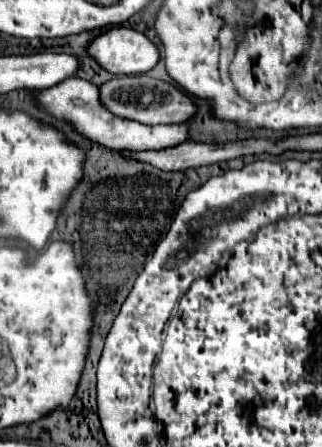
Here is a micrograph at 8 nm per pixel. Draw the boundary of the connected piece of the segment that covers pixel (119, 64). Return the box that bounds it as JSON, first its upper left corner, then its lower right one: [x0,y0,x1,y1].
[88,27,160,75]

